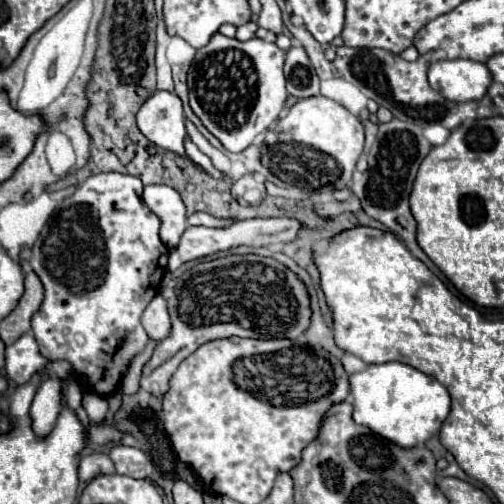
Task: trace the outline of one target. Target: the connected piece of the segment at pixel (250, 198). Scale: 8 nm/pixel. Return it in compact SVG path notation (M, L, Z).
M247 173L241 179L237 179L231 187L231 193L239 205L259 205L267 197L265 183L257 181L253 173Z

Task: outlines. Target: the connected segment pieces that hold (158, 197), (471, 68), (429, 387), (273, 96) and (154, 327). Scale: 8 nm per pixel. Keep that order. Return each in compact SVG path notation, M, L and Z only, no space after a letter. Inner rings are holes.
M149 185L143 191L143 201L161 219L159 237L167 247L177 247L187 229L187 215L181 195L169 185Z
M469 59L431 63L427 69L427 81L445 99L457 103L479 101L491 85L489 69L485 69L483 63Z
M405 363L367 365L365 371L349 375L351 393L346 401L353 405L353 419L369 427L373 433L393 441L401 447L425 443L435 435L449 415L449 393L435 379Z
M215 33L209 45L197 51L187 75L189 103L225 149L233 153L247 149L257 135L265 133L277 121L287 101L283 63L285 51L257 37L241 43Z
M159 293L145 307L141 323L143 323L145 331L147 331L147 335L151 339L155 339L155 341L161 341L161 339L165 339L169 335L171 319L169 319L169 313L167 313L167 303Z

